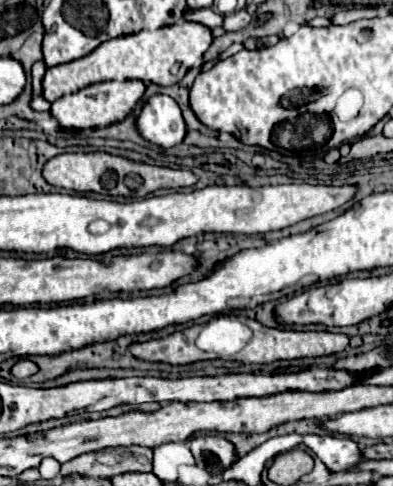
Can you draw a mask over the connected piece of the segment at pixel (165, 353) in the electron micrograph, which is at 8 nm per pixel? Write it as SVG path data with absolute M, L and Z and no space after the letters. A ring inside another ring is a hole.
M193 324L189 328L185 328L183 332L175 332L167 338L137 342L129 350L139 360L167 362L167 364L173 364L173 366L193 364L193 362L199 362L199 360L209 360L209 354L201 352L195 346L195 340L197 340L202 328L203 325Z

